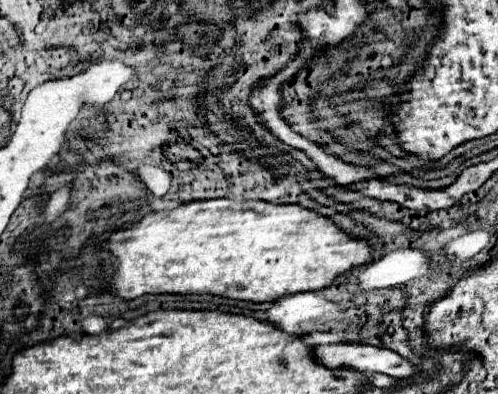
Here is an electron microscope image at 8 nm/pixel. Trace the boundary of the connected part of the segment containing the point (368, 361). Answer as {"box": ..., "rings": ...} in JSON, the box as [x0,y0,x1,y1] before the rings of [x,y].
{"box":[313,345,421,377],"rings":[[[317,345],[313,347],[315,361],[327,365],[327,369],[355,369],[361,373],[383,373],[389,377],[417,377],[421,367],[411,365],[401,355],[389,349],[377,349],[371,345]]]}

